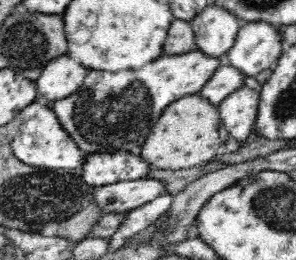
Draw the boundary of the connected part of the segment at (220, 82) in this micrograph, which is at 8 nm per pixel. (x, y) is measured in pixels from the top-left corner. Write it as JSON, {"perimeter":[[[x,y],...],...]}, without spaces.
{"perimeter":[[[226,63],[226,65],[218,67],[218,71],[202,87],[200,94],[204,98],[209,99],[213,104],[218,105],[228,95],[232,95],[238,89],[246,87],[246,81],[248,81],[248,75],[244,74],[242,70]]]}

